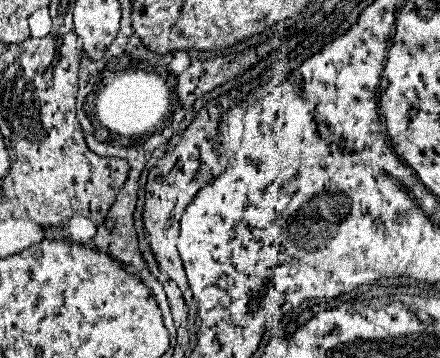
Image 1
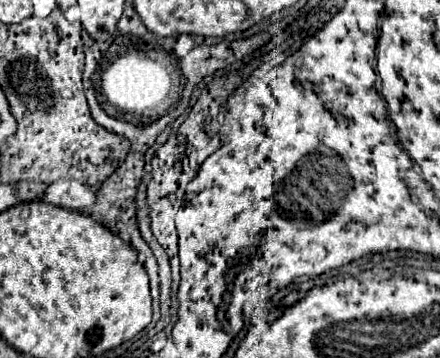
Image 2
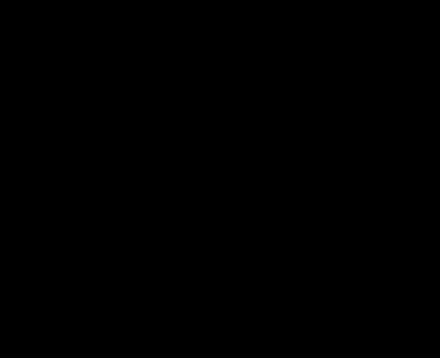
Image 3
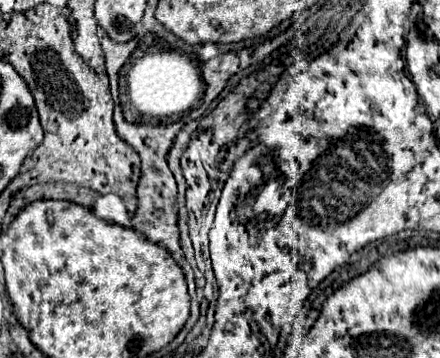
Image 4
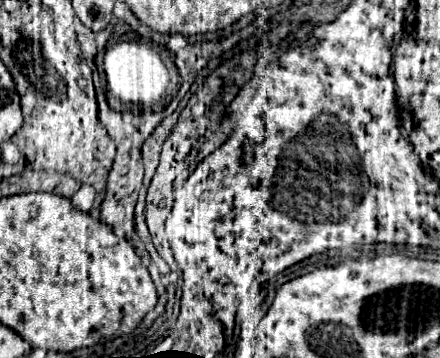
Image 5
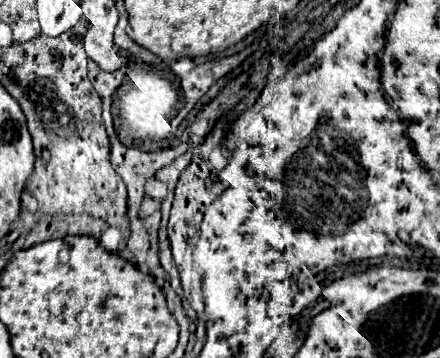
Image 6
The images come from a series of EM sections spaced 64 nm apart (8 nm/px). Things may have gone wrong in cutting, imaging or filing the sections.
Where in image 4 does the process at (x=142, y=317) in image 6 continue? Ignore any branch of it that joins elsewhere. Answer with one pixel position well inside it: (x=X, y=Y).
(x=103, y=299)

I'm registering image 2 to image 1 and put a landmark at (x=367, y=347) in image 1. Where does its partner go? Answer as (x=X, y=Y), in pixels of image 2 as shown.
(x=371, y=324)

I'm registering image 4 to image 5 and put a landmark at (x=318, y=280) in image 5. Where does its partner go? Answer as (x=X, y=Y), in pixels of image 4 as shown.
(x=355, y=286)

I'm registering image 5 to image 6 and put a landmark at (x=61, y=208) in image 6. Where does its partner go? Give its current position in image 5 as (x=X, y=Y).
(x=42, y=161)

